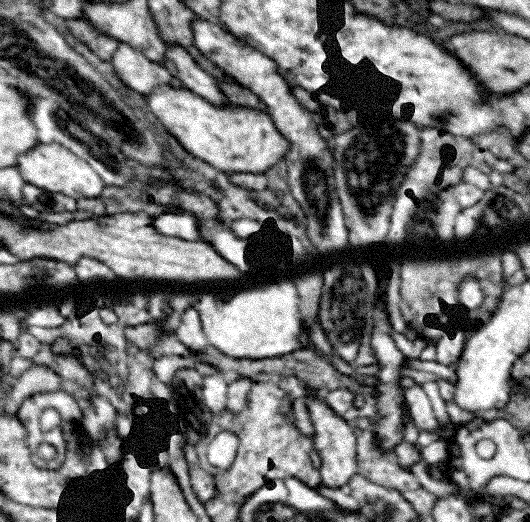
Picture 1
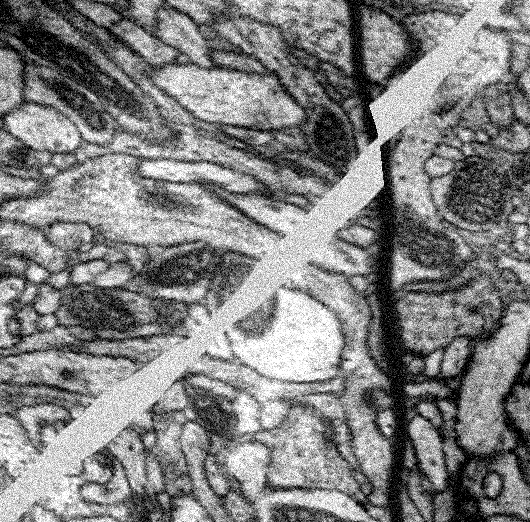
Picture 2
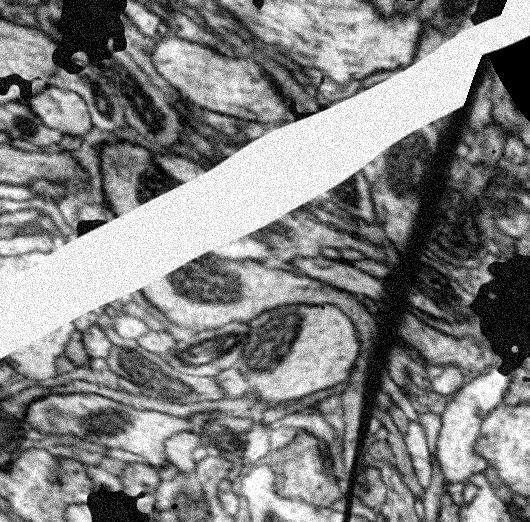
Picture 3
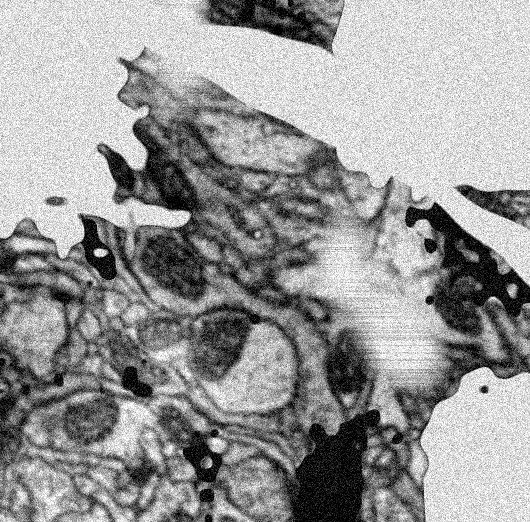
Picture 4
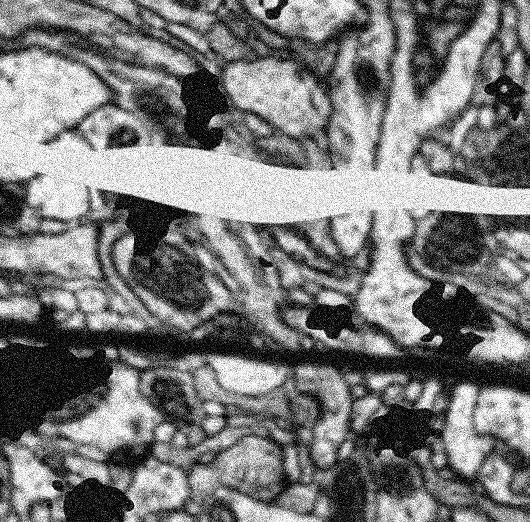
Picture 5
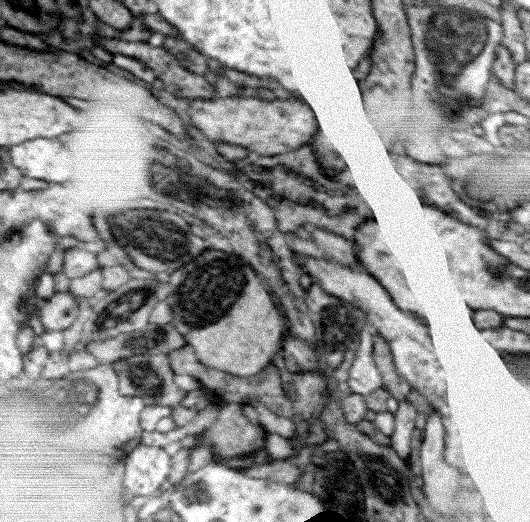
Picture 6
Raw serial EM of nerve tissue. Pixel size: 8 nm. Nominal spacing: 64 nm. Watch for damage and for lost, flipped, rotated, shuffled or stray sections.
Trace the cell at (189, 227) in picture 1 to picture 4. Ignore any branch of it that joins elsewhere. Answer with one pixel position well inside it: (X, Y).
(211, 252)

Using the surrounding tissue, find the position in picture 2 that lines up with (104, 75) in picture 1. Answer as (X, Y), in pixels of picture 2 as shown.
(91, 42)

